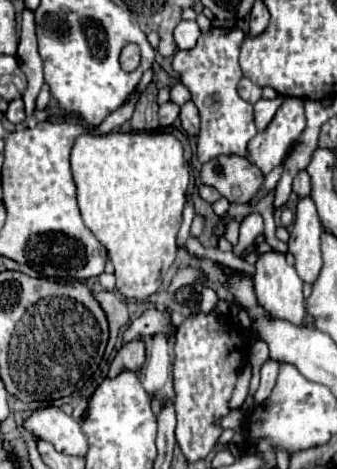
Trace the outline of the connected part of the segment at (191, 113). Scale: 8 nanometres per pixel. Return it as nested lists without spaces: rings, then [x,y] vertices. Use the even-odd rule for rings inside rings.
[[[192,101],[184,103],[180,107],[180,121],[182,121],[182,127],[186,129],[188,135],[198,135],[198,131],[200,131],[200,117],[198,117],[198,109],[196,109],[196,105]]]

